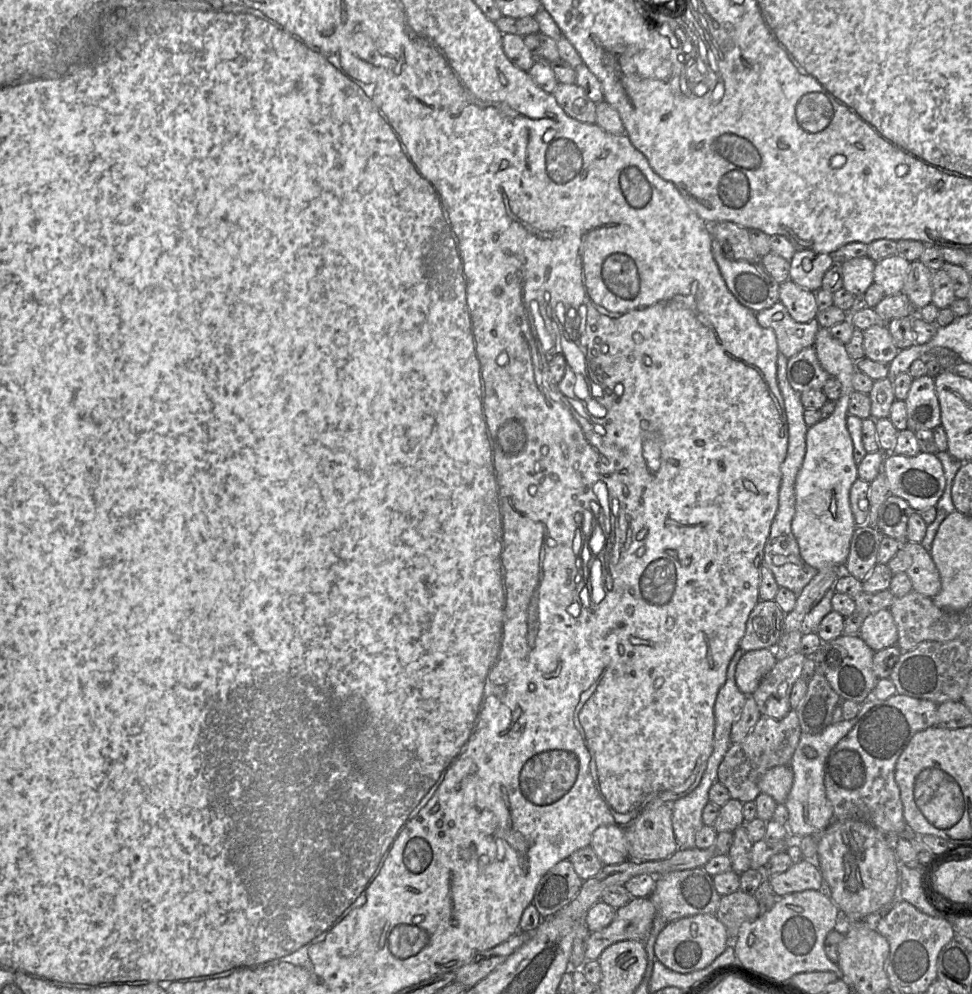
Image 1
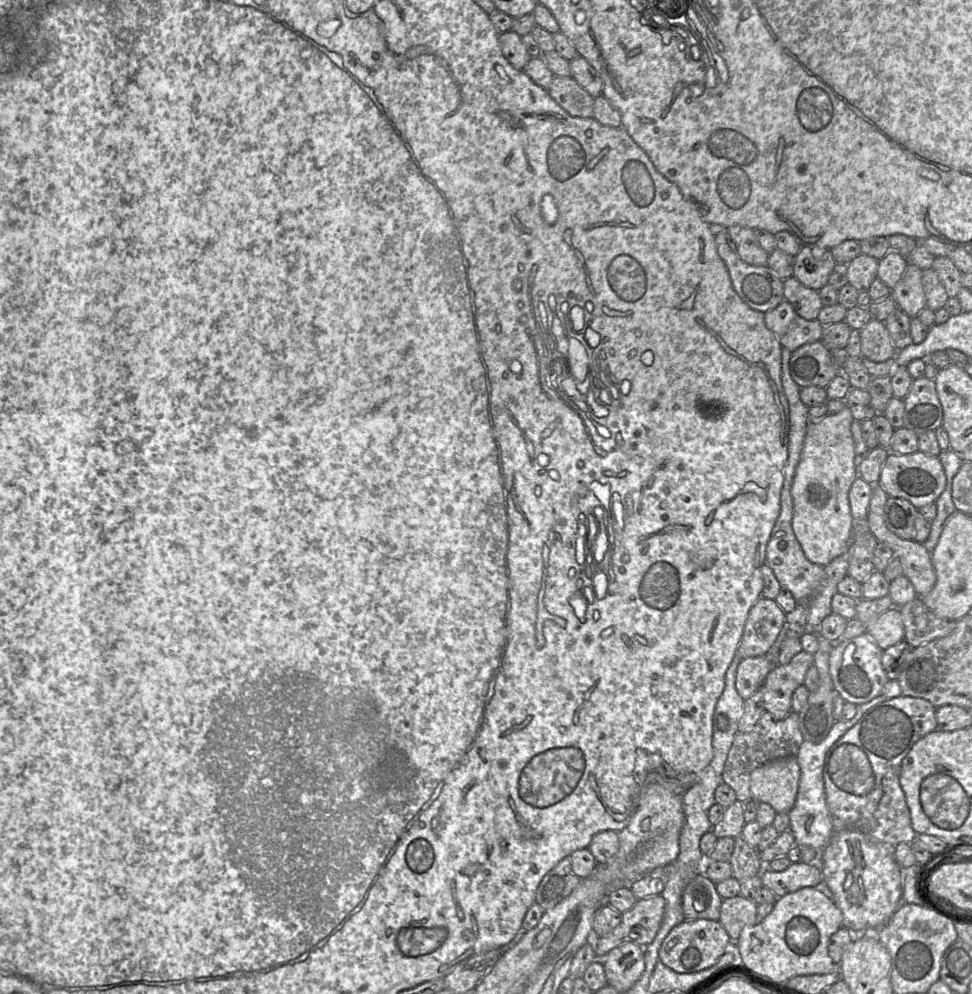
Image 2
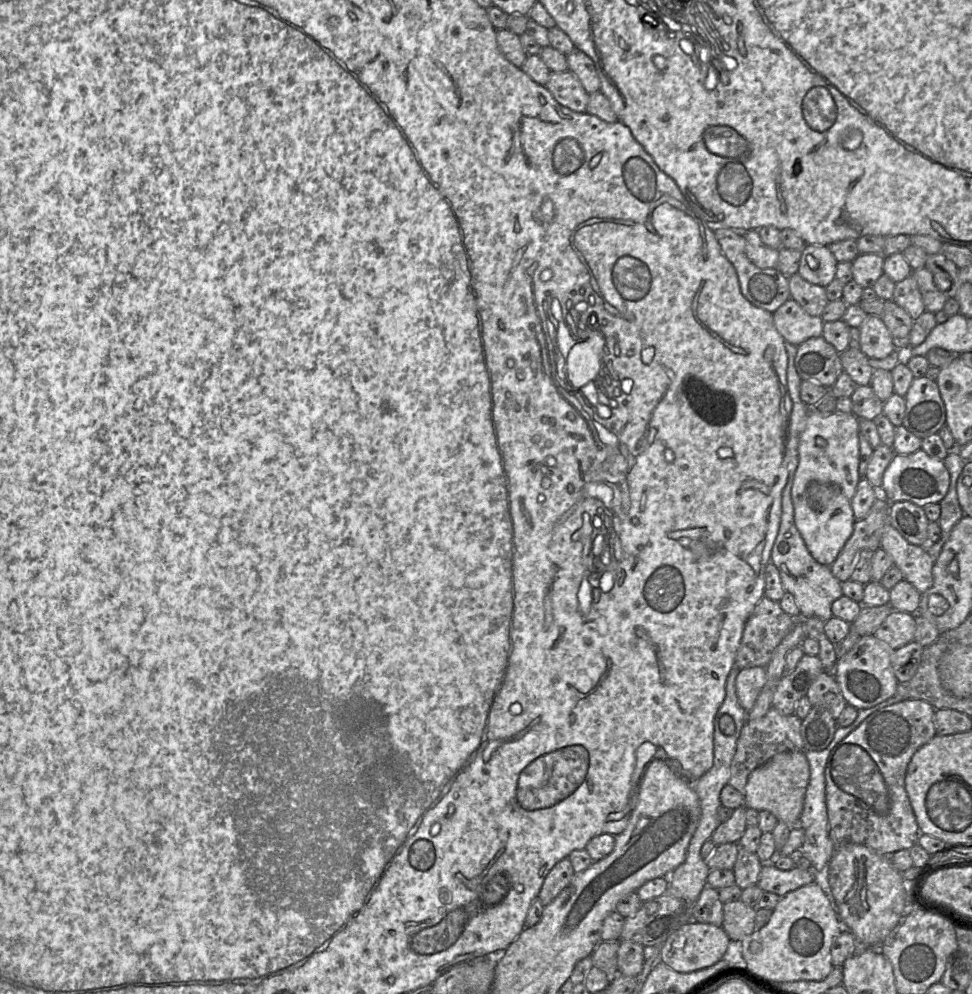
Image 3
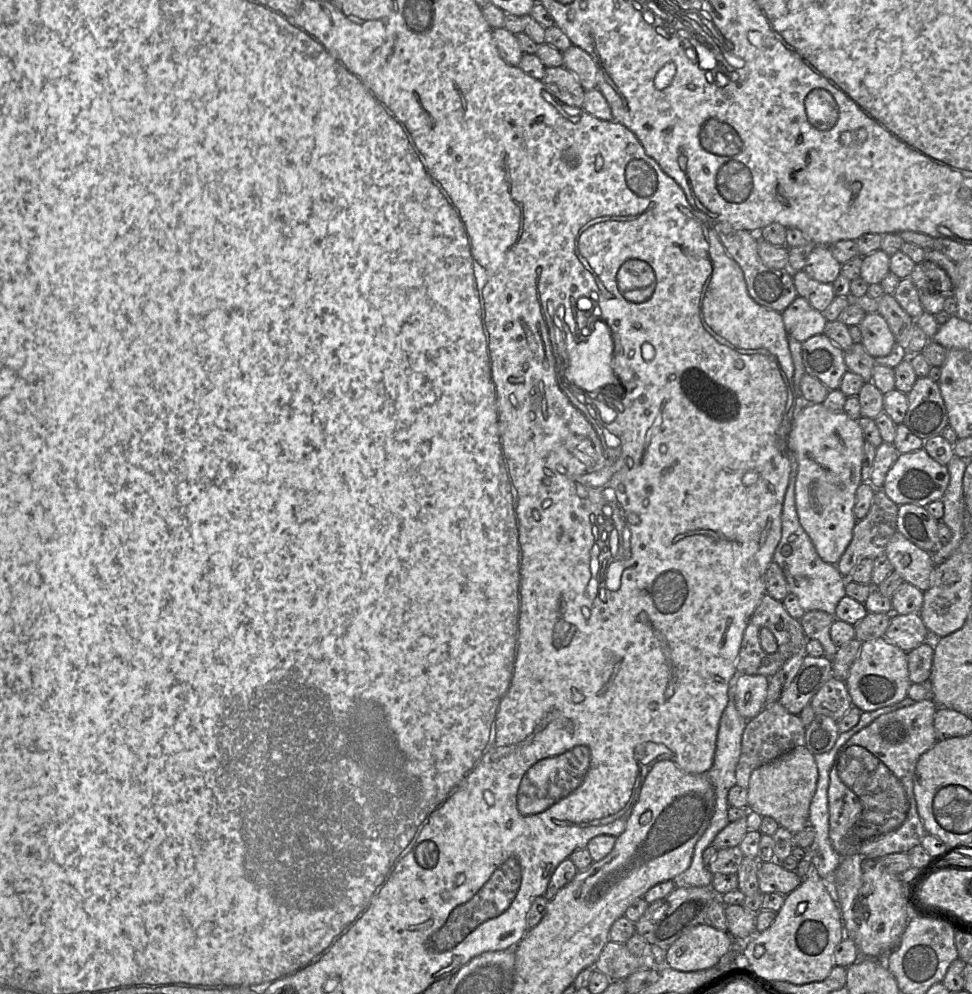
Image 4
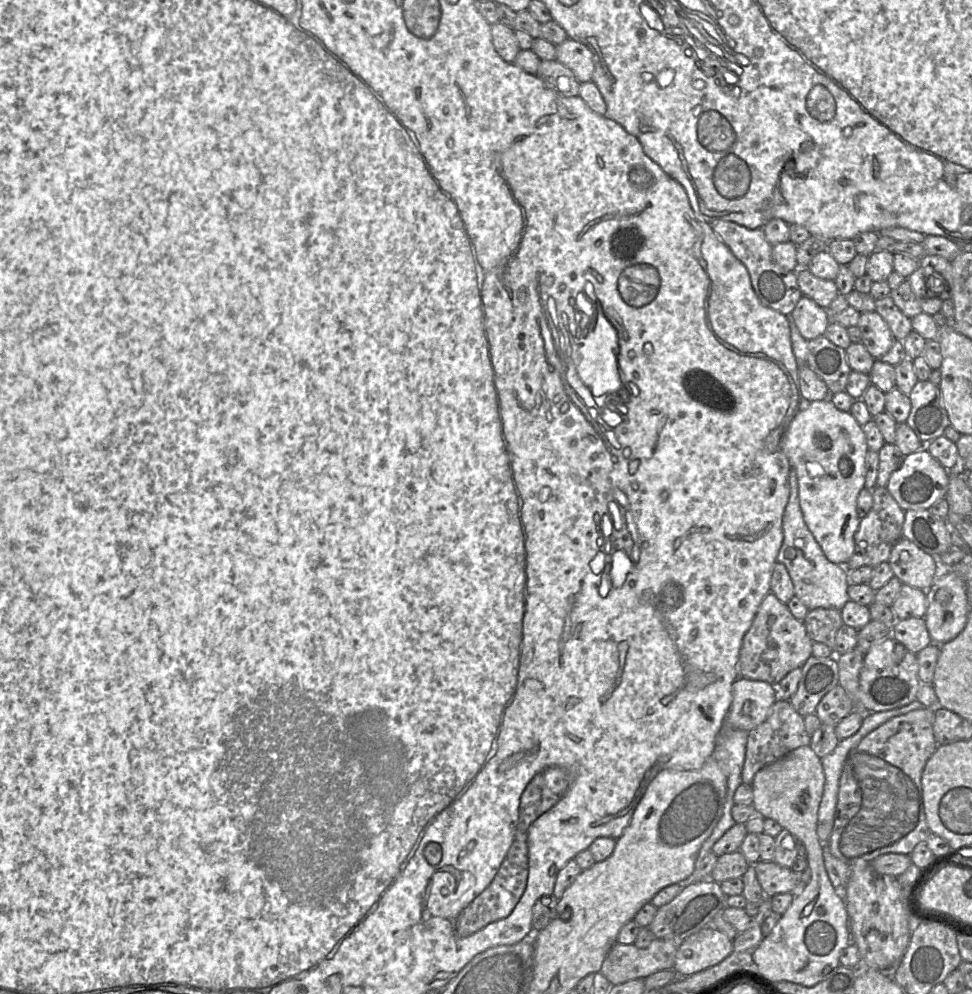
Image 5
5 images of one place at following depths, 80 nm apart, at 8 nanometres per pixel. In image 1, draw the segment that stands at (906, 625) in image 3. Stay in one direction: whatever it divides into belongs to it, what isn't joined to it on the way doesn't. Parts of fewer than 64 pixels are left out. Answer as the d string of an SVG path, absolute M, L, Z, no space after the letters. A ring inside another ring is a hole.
M889 609L867 616L861 625L859 636L875 652L897 645L897 627Z

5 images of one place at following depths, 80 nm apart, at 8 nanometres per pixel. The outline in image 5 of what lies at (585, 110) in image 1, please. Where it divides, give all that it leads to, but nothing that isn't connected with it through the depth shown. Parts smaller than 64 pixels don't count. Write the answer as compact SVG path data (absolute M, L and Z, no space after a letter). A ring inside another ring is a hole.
M542 60L536 75L548 88L564 97L579 95L580 82L568 67L557 60Z

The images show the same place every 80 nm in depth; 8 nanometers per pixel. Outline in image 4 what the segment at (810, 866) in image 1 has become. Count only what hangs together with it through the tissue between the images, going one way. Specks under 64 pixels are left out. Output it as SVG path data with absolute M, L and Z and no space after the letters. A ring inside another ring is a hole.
M774 860L759 864L758 881L759 890L763 894L779 893L788 895L802 883L795 871L784 869Z

